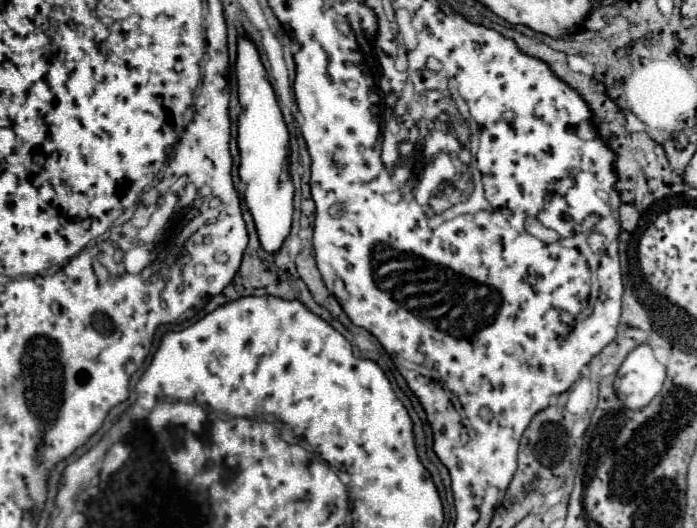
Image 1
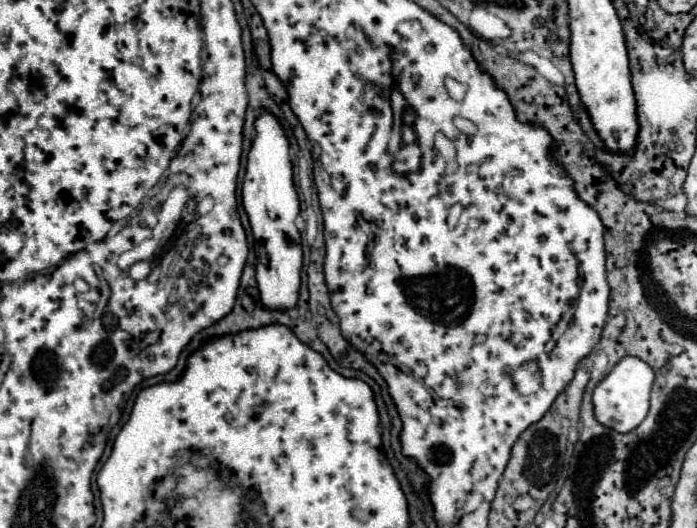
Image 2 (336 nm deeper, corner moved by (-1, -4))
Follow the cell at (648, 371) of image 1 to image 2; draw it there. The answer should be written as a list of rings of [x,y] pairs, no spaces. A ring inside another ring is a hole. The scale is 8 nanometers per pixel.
[[[625,356],[595,388],[593,392],[593,404],[595,404],[595,416],[601,424],[607,428],[613,428],[617,432],[631,432],[637,428],[643,418],[649,412],[649,394],[655,380],[653,368],[643,362],[637,356]]]

